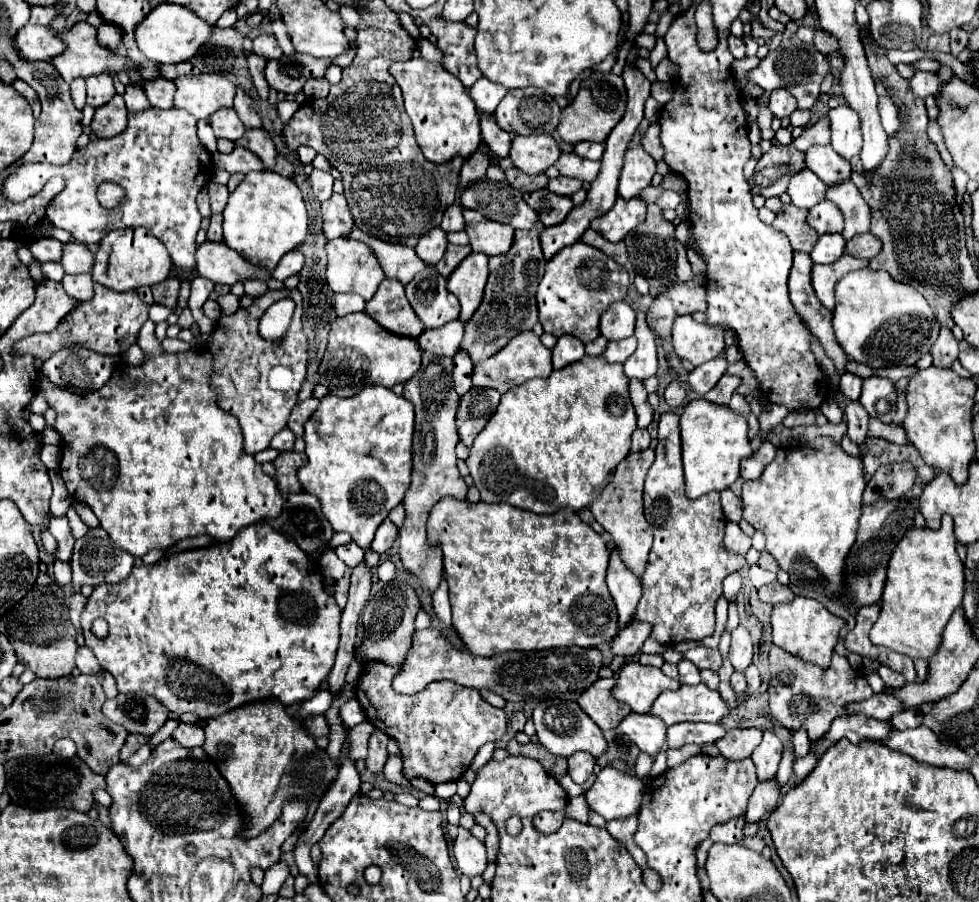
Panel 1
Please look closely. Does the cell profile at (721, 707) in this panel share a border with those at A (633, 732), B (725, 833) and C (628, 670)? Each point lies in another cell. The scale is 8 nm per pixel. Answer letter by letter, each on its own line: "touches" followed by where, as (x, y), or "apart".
A: touches (659, 718)
B: apart
C: touches (661, 693)

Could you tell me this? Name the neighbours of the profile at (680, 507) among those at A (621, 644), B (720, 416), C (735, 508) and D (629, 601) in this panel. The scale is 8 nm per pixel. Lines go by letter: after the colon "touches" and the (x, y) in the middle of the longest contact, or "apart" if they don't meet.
A: touches (645, 622)
B: touches (683, 469)
C: touches (722, 508)
D: touches (639, 601)

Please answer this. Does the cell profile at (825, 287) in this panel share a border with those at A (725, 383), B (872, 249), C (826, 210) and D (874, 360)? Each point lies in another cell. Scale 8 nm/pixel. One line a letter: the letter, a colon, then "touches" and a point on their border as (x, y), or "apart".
A: apart
B: touches (856, 256)
C: apart
D: touches (840, 279)

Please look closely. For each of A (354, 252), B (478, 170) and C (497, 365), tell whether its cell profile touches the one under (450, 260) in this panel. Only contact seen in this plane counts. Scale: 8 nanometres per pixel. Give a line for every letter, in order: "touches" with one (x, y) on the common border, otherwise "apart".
A: apart
B: apart
C: apart

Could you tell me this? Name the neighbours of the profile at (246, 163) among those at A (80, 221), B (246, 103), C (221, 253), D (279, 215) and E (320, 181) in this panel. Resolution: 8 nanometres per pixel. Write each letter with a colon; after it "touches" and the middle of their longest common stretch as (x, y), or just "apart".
A: touches (211, 161)
B: apart
C: apart
D: touches (253, 171)
E: apart

